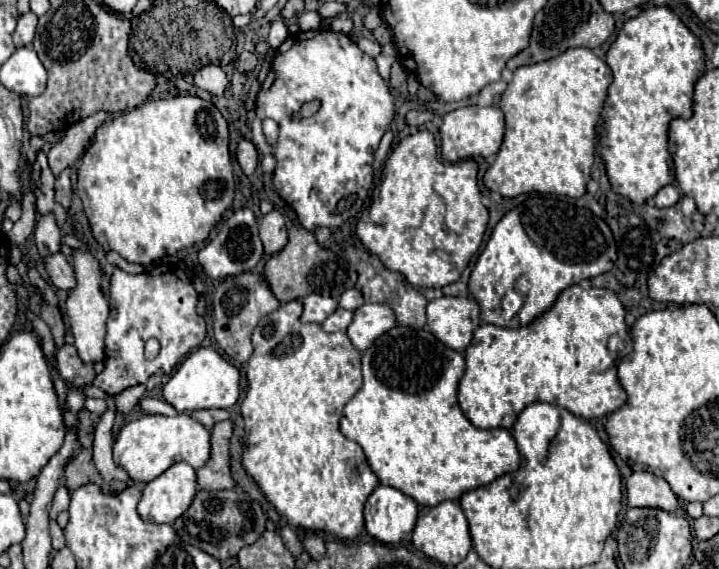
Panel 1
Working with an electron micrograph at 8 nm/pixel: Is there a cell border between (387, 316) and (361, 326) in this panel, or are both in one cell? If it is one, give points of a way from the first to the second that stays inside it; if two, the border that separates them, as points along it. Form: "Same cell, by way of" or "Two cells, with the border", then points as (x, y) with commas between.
Same cell, by way of (364, 329)

